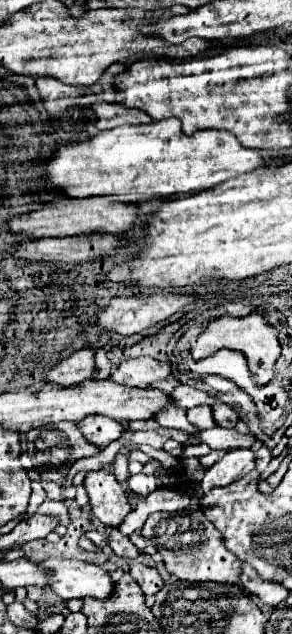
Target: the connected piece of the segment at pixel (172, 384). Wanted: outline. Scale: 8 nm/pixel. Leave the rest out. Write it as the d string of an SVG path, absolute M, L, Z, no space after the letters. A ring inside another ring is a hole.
M168 376L168 378L164 378L164 380L158 380L158 382L152 382L150 386L152 388L158 388L158 390L162 390L164 394L170 394L176 386L178 386L180 382L174 378L174 376Z

